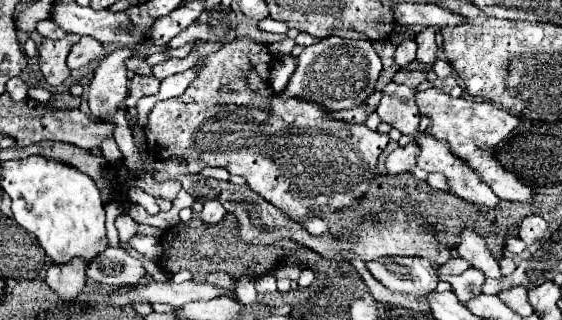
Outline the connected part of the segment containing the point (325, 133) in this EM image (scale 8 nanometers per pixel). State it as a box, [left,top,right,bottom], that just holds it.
[144,38,390,222]

